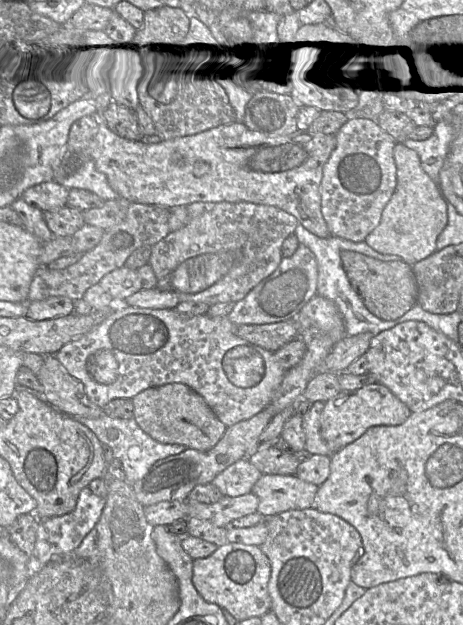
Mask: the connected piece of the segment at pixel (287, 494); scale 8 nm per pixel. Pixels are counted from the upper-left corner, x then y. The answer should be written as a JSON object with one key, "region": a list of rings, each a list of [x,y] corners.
{"region":[[[262,474],[251,492],[259,500],[256,512],[267,518],[287,510],[315,508],[318,488],[296,474]]]}

